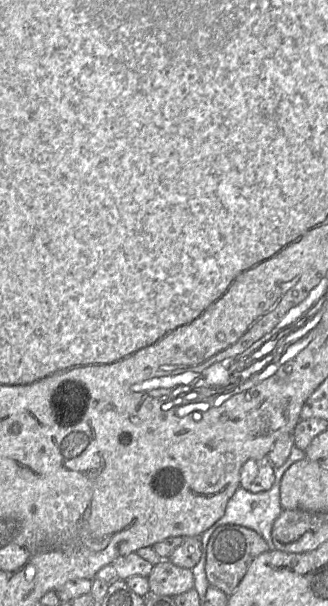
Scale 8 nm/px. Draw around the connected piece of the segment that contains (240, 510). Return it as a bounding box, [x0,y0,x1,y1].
[199,446,306,550]

